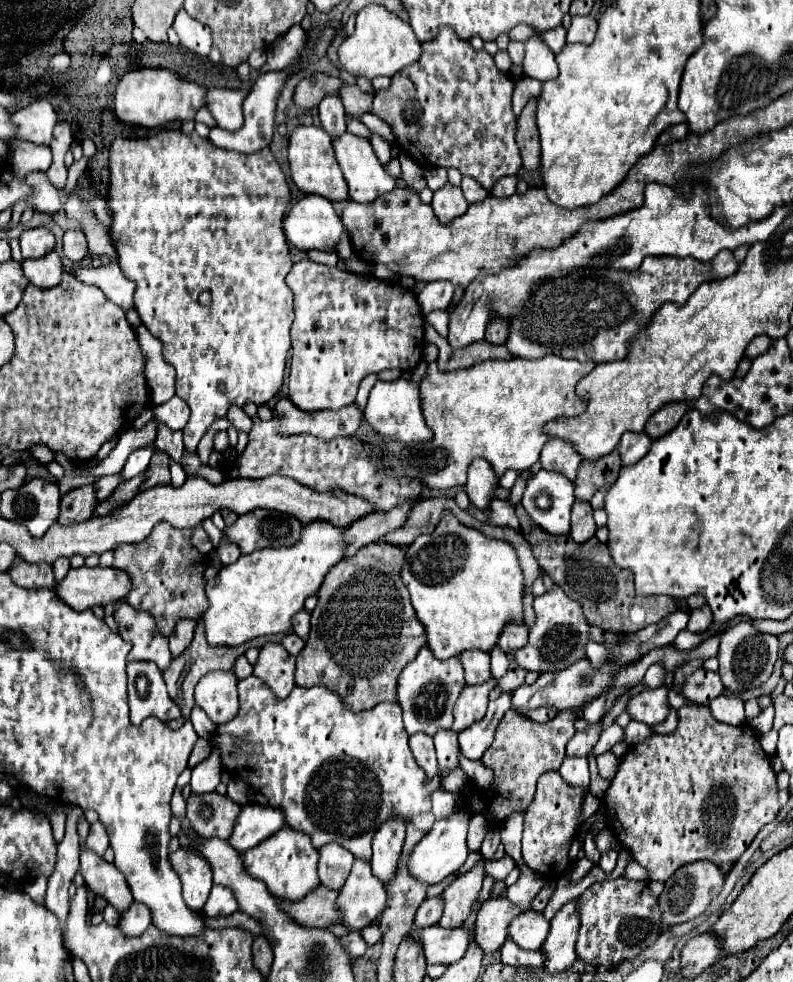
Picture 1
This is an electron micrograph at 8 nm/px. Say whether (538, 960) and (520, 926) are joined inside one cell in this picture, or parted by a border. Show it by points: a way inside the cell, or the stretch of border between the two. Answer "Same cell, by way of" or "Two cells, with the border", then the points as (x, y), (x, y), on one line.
Two cells, with the border (507, 939), (512, 939), (512, 942), (515, 942), (520, 948), (523, 948), (524, 950), (541, 950)

